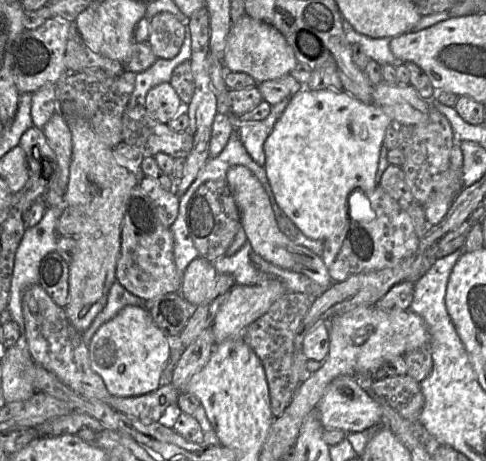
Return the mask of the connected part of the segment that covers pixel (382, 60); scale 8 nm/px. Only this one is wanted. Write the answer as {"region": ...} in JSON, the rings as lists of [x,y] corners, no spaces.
{"region":[[[344,18],[342,20],[342,26],[347,40],[351,44],[359,44],[370,59],[375,60],[381,65],[398,65],[399,60],[390,50],[389,44],[391,38],[371,38],[360,34],[355,31],[350,23]]]}

